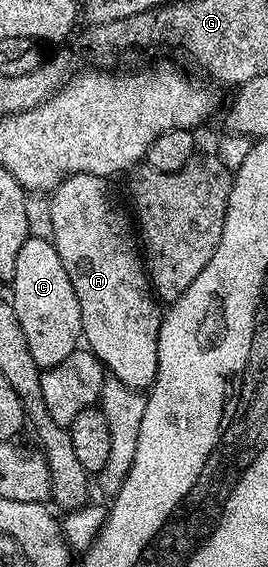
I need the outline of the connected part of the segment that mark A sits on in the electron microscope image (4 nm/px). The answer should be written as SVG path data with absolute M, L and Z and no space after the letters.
M73 174L71 178L66 178L49 195L50 207L52 208L52 232L54 247L60 256L60 264L64 264L64 272L68 272L68 280L72 280L72 288L76 292L76 300L80 300L80 316L82 317L82 338L85 345L91 350L103 366L117 381L123 382L126 386L131 386L133 390L145 391L154 385L154 377L158 371L158 333L164 314L160 307L159 299L156 297L150 279L146 277L146 267L144 259L140 253L139 243L136 241L136 230L132 225L131 215L124 207L118 203L118 198L114 195L114 190L110 187L111 183L107 179L96 176L95 174Z

